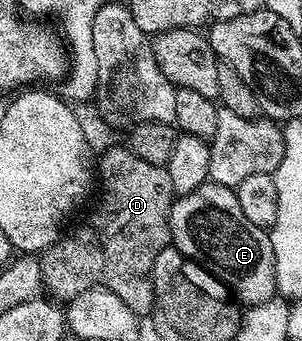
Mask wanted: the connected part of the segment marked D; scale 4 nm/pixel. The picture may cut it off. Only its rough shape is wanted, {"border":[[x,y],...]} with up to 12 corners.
{"border":[[129,146],[95,164],[101,197],[40,253],[50,297],[109,288],[152,313],[171,240],[168,171]]}

